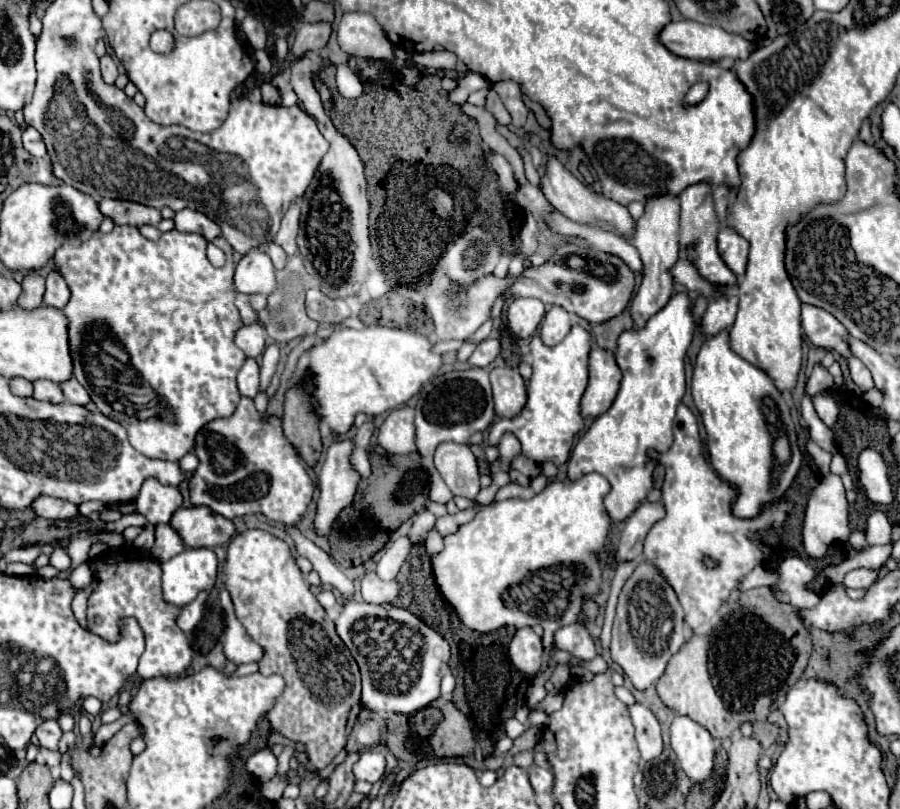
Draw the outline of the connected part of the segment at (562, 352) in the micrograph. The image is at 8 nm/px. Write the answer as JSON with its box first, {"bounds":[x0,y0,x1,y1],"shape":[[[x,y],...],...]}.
{"bounds":[487,326,589,464],"shape":[[[573,326],[563,342],[557,346],[541,344],[539,336],[531,340],[531,364],[533,376],[527,386],[527,404],[515,418],[499,418],[491,424],[487,442],[497,444],[503,432],[513,432],[523,446],[523,456],[537,464],[553,462],[565,464],[569,460],[573,440],[583,430],[585,420],[581,416],[581,398],[587,388],[587,356],[589,356],[589,332],[581,326]]]}

